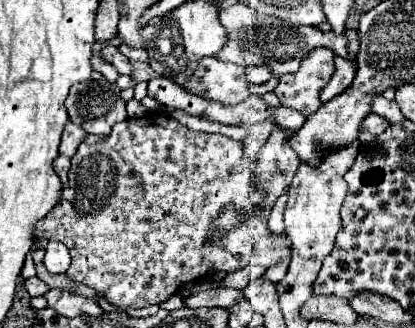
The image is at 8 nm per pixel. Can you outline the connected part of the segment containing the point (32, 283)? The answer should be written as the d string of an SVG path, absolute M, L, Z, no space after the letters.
M36 276L34 278L28 278L24 284L26 284L26 290L30 292L30 296L40 296L40 294L46 294L50 290L50 286L44 284L42 280L38 280Z

